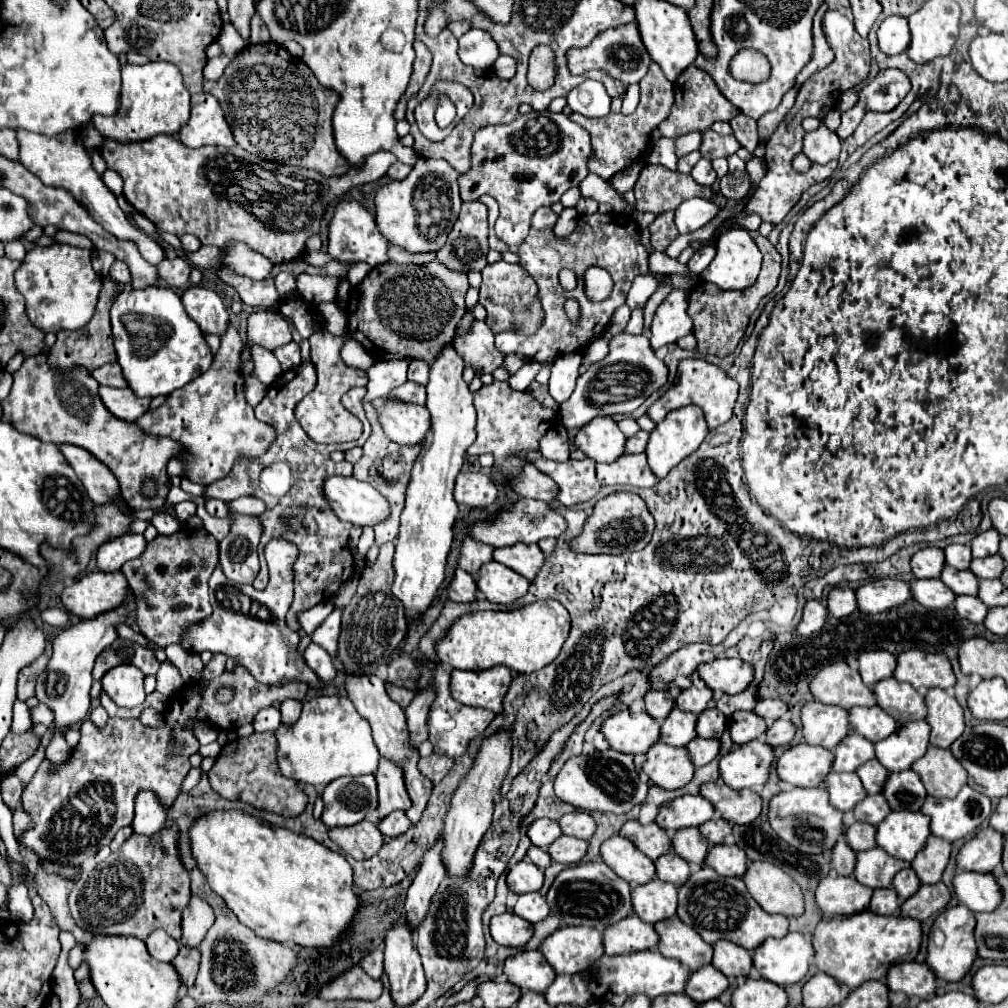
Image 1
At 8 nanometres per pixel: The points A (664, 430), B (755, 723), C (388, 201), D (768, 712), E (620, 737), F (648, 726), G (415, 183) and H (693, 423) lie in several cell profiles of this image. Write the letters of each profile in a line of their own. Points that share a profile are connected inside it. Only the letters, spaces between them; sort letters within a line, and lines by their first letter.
A H
B
C G
D
E F

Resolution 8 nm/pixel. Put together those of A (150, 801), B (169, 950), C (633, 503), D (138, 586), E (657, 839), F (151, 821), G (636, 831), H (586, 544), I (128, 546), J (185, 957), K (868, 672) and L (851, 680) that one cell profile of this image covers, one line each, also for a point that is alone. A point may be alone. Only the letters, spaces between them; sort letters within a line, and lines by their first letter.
A F
B
C H
D
E G
I
J
K
L

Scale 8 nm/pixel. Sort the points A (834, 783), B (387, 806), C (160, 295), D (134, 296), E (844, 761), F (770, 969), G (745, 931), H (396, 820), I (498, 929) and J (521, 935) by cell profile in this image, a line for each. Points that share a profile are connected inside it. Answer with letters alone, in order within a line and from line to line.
A
B
C D
E
F
G
H
I J

